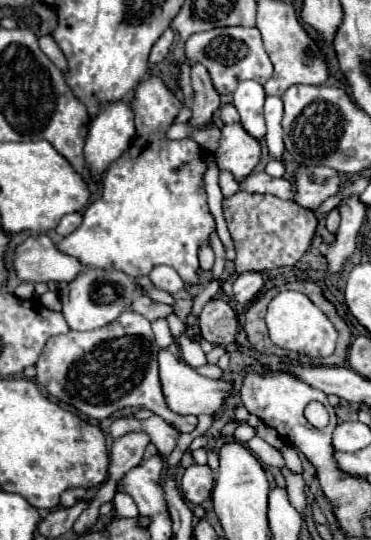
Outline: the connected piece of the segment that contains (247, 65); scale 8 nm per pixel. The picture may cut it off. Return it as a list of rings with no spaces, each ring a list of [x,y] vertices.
[[[233,26],[193,34],[185,42],[185,60],[189,66],[195,62],[203,64],[219,94],[231,94],[241,80],[255,80],[259,84],[265,84],[273,74],[273,64],[263,48],[263,40],[257,28]]]

